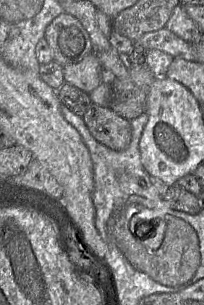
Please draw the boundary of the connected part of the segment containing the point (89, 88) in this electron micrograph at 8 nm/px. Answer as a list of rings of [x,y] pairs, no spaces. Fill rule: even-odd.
[[[91,53],[78,63],[64,66],[64,81],[89,94],[101,84],[102,69],[97,55]]]

